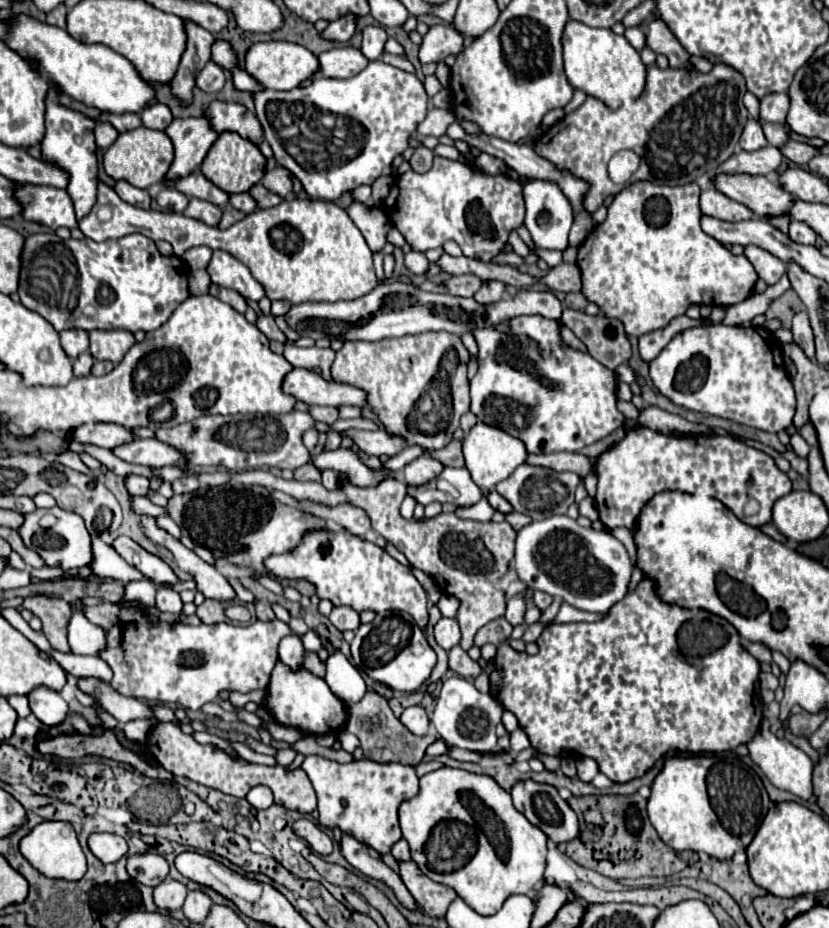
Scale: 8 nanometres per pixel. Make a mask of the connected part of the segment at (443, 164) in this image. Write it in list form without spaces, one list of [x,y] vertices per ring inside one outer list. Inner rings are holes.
[[[440,156],[434,158],[434,166],[424,174],[414,170],[402,174],[390,188],[382,210],[414,250],[442,248],[444,242],[456,240],[464,256],[482,262],[498,256],[508,242],[508,232],[524,222],[522,184],[518,180],[510,180],[506,174],[488,176],[476,166]],[[468,212],[472,214],[470,222]]]

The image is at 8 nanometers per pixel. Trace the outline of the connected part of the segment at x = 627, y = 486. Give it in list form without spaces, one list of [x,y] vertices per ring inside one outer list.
[[[636,426],[626,432],[624,440],[612,446],[610,450],[602,452],[596,468],[598,476],[598,492],[594,496],[594,502],[600,512],[600,522],[606,528],[628,528],[634,536],[638,532],[638,518],[642,512],[642,506],[650,502],[650,498],[664,490],[678,490],[688,494],[704,494],[710,498],[720,500],[726,508],[734,512],[738,520],[742,520],[748,526],[760,528],[764,524],[772,522],[772,506],[778,498],[792,492],[790,478],[776,466],[776,462],[764,454],[762,450],[750,448],[744,442],[738,442],[730,436],[718,436],[718,434],[662,434],[656,430],[650,430],[646,426]]]

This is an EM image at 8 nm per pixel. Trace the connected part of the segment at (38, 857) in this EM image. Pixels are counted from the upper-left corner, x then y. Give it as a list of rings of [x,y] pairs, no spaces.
[[[58,820],[40,822],[20,840],[20,852],[38,872],[42,872],[48,878],[64,878],[76,882],[86,874],[86,856],[80,848],[80,842],[70,822],[58,822]]]

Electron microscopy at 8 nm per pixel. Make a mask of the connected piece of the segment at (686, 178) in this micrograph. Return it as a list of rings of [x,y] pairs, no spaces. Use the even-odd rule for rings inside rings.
[[[722,62],[714,64],[708,74],[688,68],[660,70],[652,64],[648,66],[644,92],[634,102],[610,110],[598,98],[588,96],[580,108],[566,114],[536,140],[534,152],[552,162],[558,170],[568,170],[588,184],[582,208],[594,214],[606,196],[622,190],[606,172],[608,160],[620,150],[634,150],[644,156],[644,164],[634,172],[634,182],[650,180],[656,184],[680,186],[710,176],[738,148],[742,130],[748,122],[748,110],[742,102],[746,92],[742,74]],[[654,162],[668,164],[676,168],[676,172],[662,172]]]

